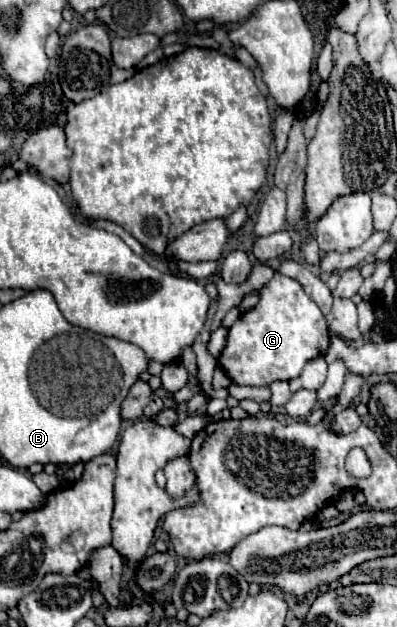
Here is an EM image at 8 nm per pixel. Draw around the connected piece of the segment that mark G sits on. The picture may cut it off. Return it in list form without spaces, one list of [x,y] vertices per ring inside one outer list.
[[[275,273],[261,289],[261,301],[245,311],[229,329],[219,367],[237,385],[267,387],[273,381],[289,381],[297,377],[303,365],[329,349],[331,333],[317,303],[305,295],[299,281]]]

